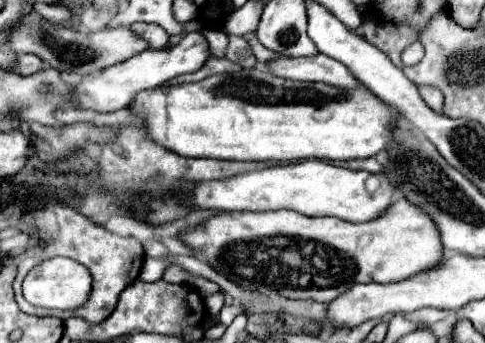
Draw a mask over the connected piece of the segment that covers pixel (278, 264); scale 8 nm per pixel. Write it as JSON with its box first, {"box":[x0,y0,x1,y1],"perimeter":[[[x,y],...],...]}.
{"box":[181,197,445,301],"perimeter":[[[405,197],[397,199],[383,217],[377,217],[367,223],[349,223],[337,217],[319,217],[311,219],[295,211],[233,211],[219,213],[207,223],[187,229],[181,233],[183,243],[199,251],[209,263],[213,263],[221,273],[231,281],[243,285],[249,291],[277,293],[289,299],[315,299],[315,301],[333,301],[339,293],[351,289],[357,283],[389,283],[403,281],[415,273],[423,273],[439,265],[445,257],[443,243],[437,231],[435,221],[423,213],[417,205],[411,205]]]}

